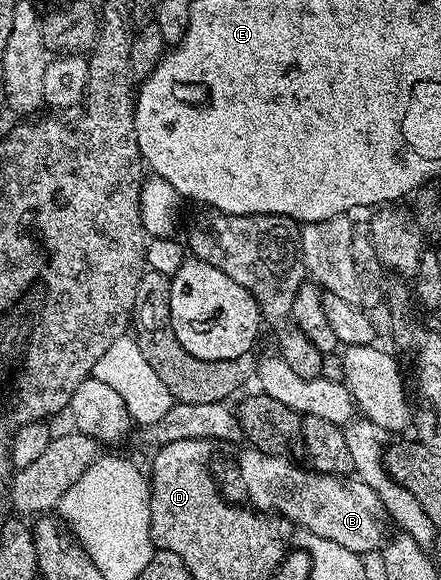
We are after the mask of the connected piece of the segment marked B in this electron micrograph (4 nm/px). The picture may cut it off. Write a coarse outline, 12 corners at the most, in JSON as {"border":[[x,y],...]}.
{"border":[[247,449],[255,510],[355,555],[381,546],[373,484]]}

